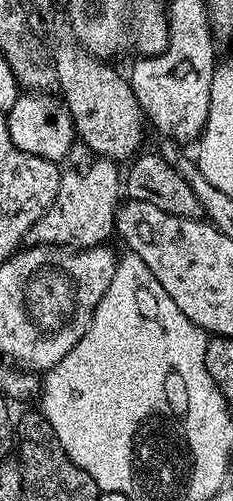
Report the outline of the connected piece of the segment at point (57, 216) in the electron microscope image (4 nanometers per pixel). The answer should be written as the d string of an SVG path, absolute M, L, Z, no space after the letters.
M103 158L93 159L93 164L85 166L81 172L61 171L60 181L58 182L58 194L54 194L54 202L34 222L34 226L27 234L27 239L33 245L37 244L59 244L66 248L98 248L108 239L113 239L116 227L116 210L122 200L122 172L118 169L117 161L106 160Z

